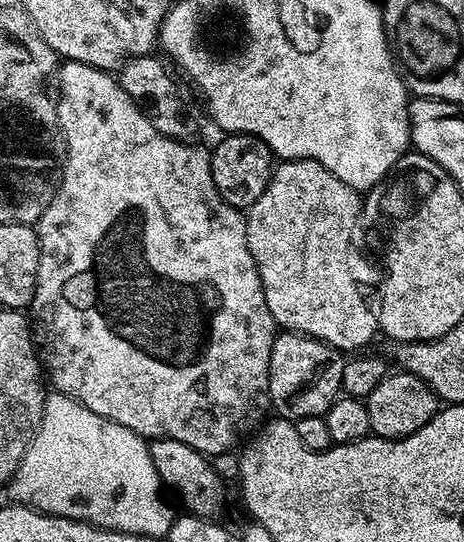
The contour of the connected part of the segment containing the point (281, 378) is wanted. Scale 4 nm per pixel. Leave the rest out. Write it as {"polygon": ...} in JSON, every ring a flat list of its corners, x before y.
{"polygon":[[276,333,273,352,269,356,267,381,271,397,270,409,278,417,288,418,293,423,305,416,324,417,343,389,344,363,345,358,340,351,308,334]]}

